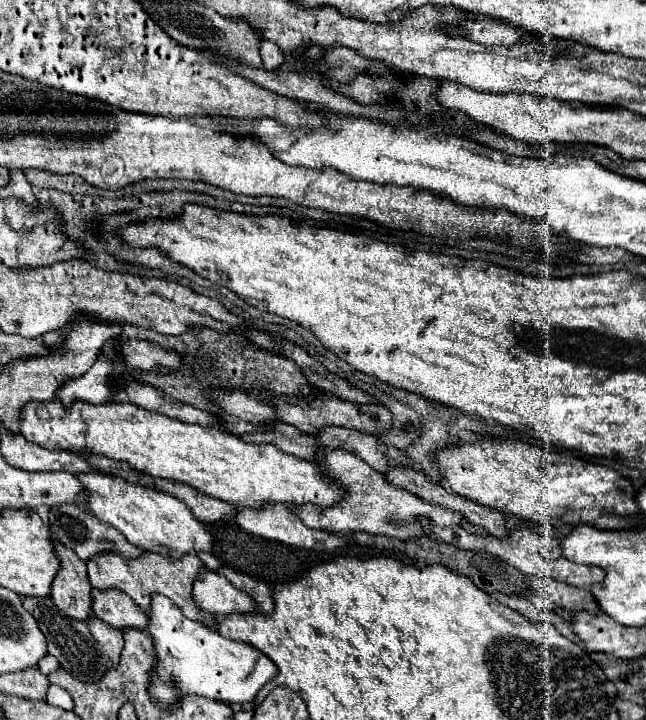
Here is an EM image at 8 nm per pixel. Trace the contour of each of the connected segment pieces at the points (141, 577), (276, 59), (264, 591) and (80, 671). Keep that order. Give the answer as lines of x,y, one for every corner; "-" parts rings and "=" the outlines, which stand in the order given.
107,551
107,553
95,555
87,561
87,575
95,589
109,589
109,587
119,589
119,591
127,593
141,609
147,609
151,593
161,593
161,595
169,597
175,605
179,605
179,609
183,611
185,617
207,623
207,619
213,615
199,611
191,599
191,585
201,569
203,569
203,563
199,561
199,557
195,553
185,555
181,559
173,559
173,557
163,557
159,553
143,551
137,559
125,559
119,553
=
263,41
259,53
261,53
261,59
263,59
263,67
267,71
277,69
285,61
285,55
281,53
281,49
277,49
277,45
271,43
271,41
=
219,567
217,573
223,575
233,587
247,593
255,601
255,611
271,613
271,609
273,609
271,587
265,581
257,581
257,579
253,579
253,577
245,575
245,573
239,573
235,569
229,569
229,567
=
25,597
23,607
35,617
41,633
47,637
47,651
59,661
59,665
79,681
97,681
105,671
119,665
123,649
123,635
119,629
109,627
97,617
85,621
63,615
51,597

